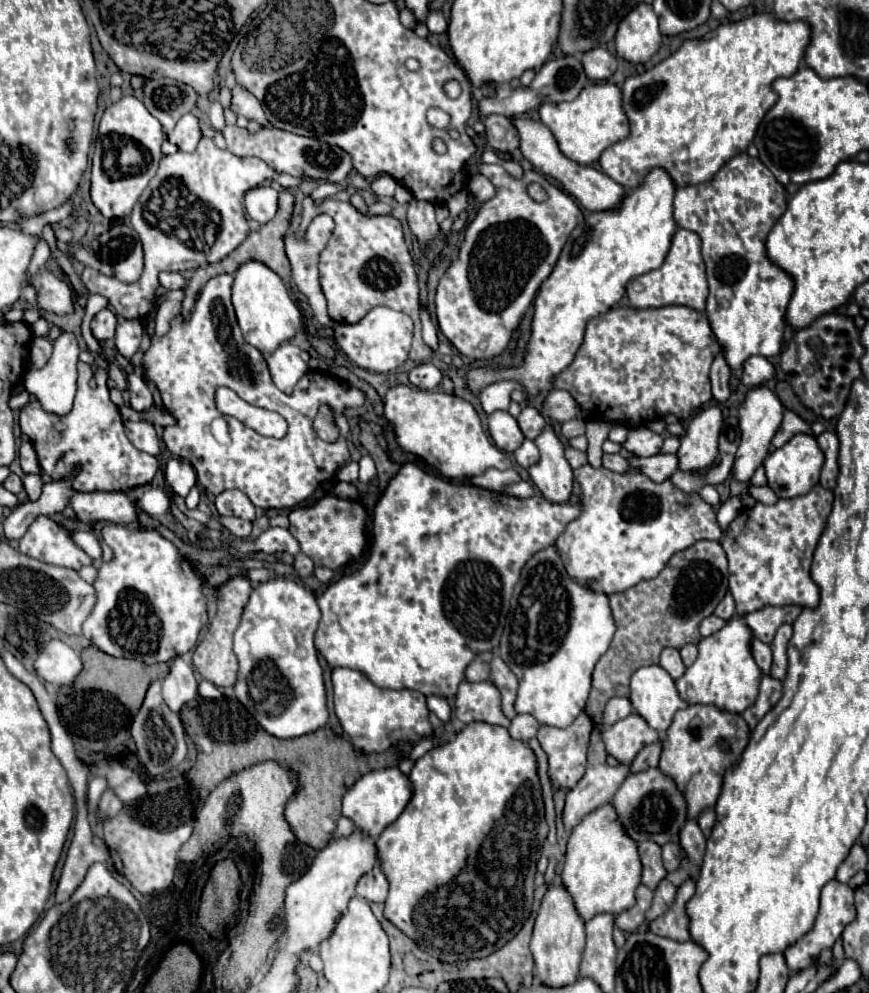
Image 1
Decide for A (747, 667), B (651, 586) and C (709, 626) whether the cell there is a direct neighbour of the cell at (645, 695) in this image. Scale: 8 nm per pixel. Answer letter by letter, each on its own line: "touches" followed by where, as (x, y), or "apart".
A: touches (678, 693)
B: touches (634, 672)
C: apart

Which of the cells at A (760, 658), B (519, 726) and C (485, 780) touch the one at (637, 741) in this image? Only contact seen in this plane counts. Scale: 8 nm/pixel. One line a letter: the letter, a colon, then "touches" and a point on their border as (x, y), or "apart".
A: apart
B: apart
C: apart

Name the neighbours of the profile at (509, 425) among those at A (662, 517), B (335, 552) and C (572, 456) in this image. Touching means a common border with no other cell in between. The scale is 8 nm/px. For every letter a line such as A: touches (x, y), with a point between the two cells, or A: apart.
A: apart
B: apart
C: apart

